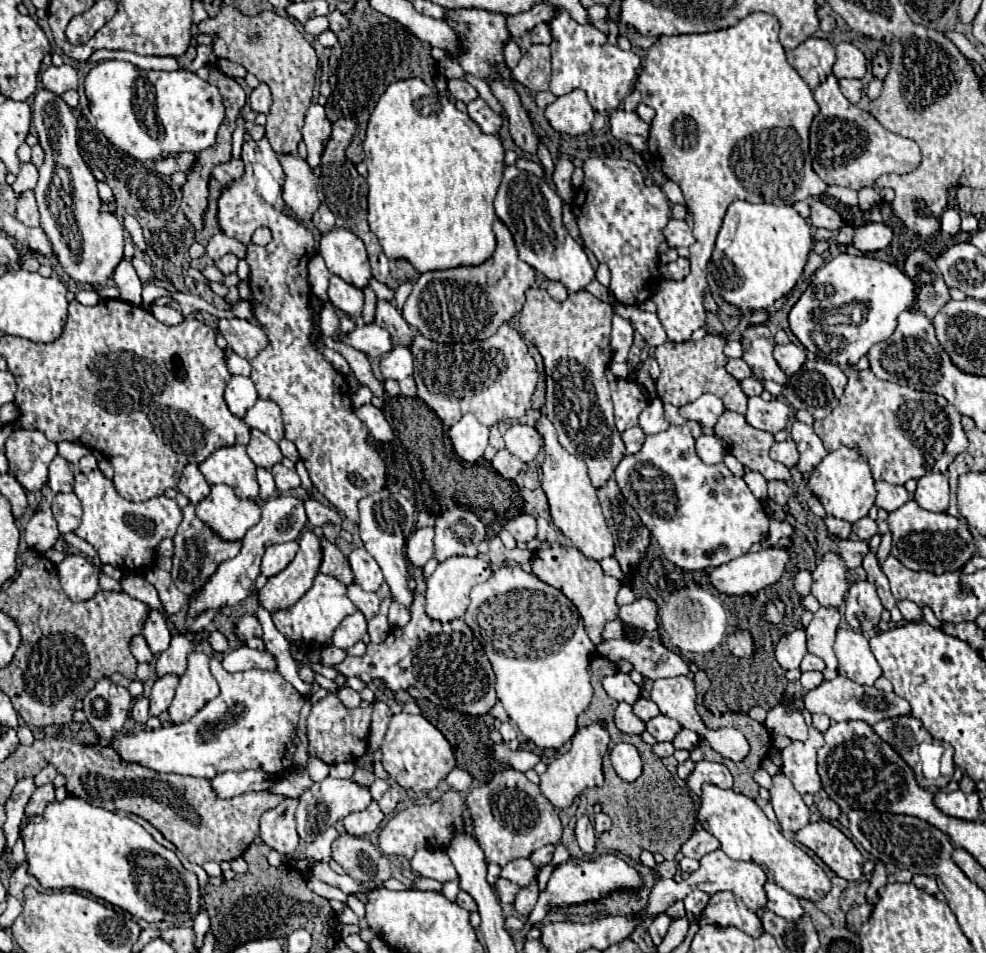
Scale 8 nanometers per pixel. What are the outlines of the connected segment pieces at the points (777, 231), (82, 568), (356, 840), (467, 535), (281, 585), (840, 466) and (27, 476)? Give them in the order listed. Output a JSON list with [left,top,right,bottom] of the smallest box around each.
[[708,201,812,311],[58,553,98,601],[332,833,390,889],[434,507,486,563],[258,529,322,613],[806,447,876,523],[6,431,56,491]]

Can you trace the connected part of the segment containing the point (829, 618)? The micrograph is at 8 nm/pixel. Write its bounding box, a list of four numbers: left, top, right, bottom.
[806,607,840,671]

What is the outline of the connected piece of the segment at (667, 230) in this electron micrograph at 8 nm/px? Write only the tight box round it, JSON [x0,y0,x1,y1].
[664,219,694,249]

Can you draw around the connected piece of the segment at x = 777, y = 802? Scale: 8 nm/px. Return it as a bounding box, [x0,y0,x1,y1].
[770,775,810,833]

